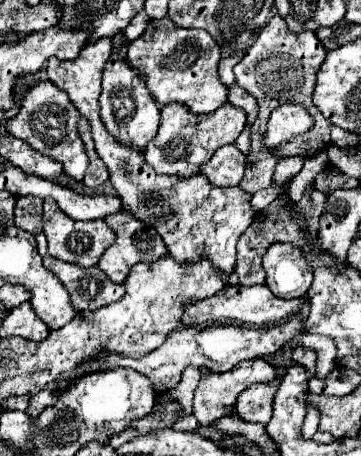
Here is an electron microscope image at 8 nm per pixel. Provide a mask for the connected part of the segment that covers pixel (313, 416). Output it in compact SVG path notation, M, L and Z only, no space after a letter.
M307 407L307 415L305 415L305 421L303 421L303 427L301 427L303 439L311 439L317 431L317 425L319 425L319 411L313 409L313 407Z

